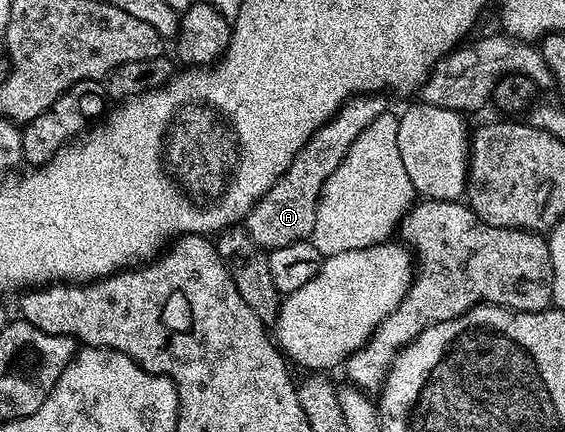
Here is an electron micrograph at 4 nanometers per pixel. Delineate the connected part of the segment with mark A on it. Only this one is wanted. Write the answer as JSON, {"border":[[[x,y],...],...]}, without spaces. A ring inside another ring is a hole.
{"border":[[[355,94],[330,118],[306,143],[304,148],[292,160],[292,164],[276,184],[257,204],[250,209],[244,219],[244,229],[250,233],[252,240],[263,251],[284,248],[284,244],[307,241],[316,224],[316,208],[318,197],[322,194],[322,186],[332,176],[338,165],[344,160],[352,140],[376,120],[376,116],[387,113],[385,97],[378,94]]]}

